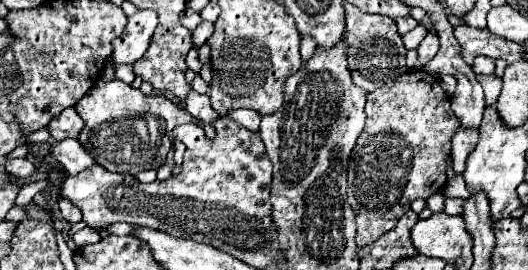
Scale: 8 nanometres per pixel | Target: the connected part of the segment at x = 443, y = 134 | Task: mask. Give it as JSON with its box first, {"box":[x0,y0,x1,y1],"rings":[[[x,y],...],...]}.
{"box":[348,70,460,248],"rings":[[[414,70],[414,72],[406,72],[404,76],[396,78],[394,86],[392,88],[380,88],[376,92],[370,92],[368,94],[368,100],[366,100],[366,128],[362,130],[352,154],[350,154],[350,164],[348,164],[348,200],[350,200],[350,206],[356,214],[356,224],[358,224],[358,232],[356,232],[356,244],[362,248],[366,246],[368,242],[374,242],[378,240],[384,232],[392,230],[396,226],[396,222],[400,220],[400,216],[410,208],[412,200],[416,198],[428,198],[440,190],[444,190],[446,186],[446,160],[448,160],[448,154],[450,154],[450,140],[452,136],[456,134],[456,130],[460,128],[460,122],[456,118],[456,114],[452,114],[452,108],[450,108],[450,96],[446,96],[446,92],[442,90],[440,86],[440,80],[438,76],[430,76],[428,72],[424,70]]]}

